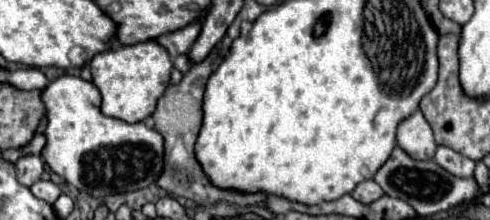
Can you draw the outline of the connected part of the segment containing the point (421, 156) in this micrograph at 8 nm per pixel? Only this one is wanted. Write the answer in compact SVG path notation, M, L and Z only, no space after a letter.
M416 110L398 126L396 142L414 160L430 160L436 152L432 128L420 110Z

